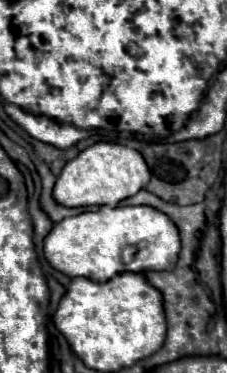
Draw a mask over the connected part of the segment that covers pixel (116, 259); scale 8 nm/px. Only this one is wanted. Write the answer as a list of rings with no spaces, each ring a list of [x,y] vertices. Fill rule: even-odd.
[[[103,206],[99,210],[87,210],[79,216],[65,218],[53,224],[51,232],[45,238],[45,258],[47,262],[71,276],[83,276],[93,282],[107,282],[123,272],[149,272],[149,270],[173,270],[181,250],[179,228],[167,218],[167,214],[151,206]],[[125,246],[137,246],[135,258],[125,264],[121,252]]]

